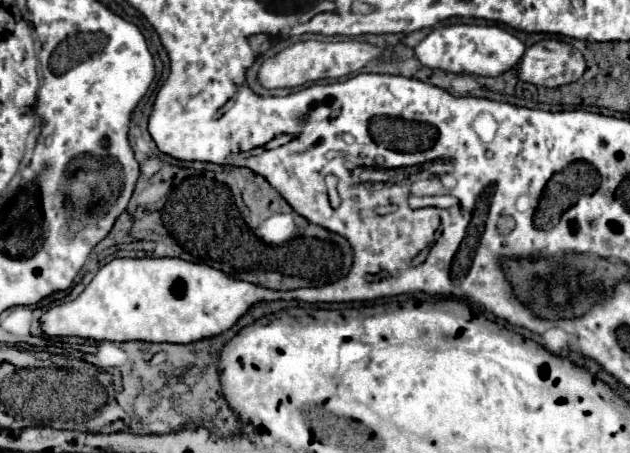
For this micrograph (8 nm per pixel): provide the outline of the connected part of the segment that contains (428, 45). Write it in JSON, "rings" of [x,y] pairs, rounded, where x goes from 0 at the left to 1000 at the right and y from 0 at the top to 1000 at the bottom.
{"rings":[[[714,55],[689,64],[673,91],[657,104],[657,126],[686,152],[702,152],[711,161],[740,161],[756,170],[790,170],[813,157],[829,130],[835,104],[832,95],[787,55]]]}

